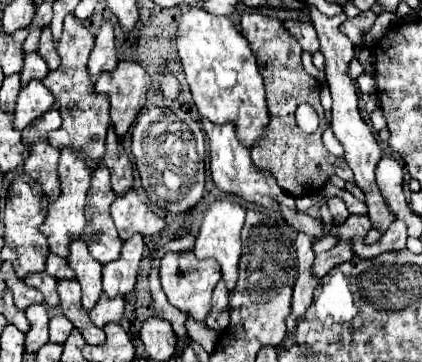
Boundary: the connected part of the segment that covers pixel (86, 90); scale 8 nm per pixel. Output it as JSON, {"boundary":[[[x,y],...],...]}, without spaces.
{"boundary":[[[66,16],[64,20],[64,32],[58,42],[58,52],[62,58],[62,64],[58,70],[48,72],[48,76],[42,80],[42,84],[54,94],[56,106],[60,108],[62,114],[62,126],[54,132],[50,132],[50,144],[62,148],[70,146],[76,150],[82,150],[90,156],[92,168],[96,168],[96,160],[102,158],[104,154],[104,138],[106,130],[110,126],[110,116],[108,116],[108,96],[94,92],[94,78],[88,72],[88,54],[94,46],[94,34],[88,26],[84,26],[82,20],[74,16]]]}

